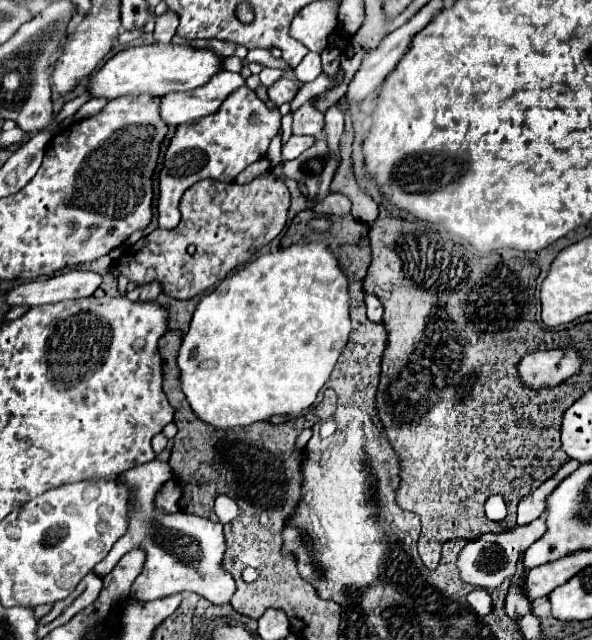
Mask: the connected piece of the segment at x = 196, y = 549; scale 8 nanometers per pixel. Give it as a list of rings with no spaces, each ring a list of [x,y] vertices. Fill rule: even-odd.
[[[150,461],[146,465],[138,465],[130,471],[126,471],[122,477],[124,481],[134,489],[130,499],[130,529],[126,531],[126,537],[118,539],[114,549],[94,567],[94,573],[98,577],[106,577],[120,557],[128,553],[134,547],[140,547],[146,551],[146,565],[144,571],[136,577],[132,585],[132,597],[140,601],[152,601],[162,599],[174,593],[192,591],[200,597],[212,601],[212,603],[229,603],[236,590],[236,584],[232,575],[222,567],[226,543],[222,533],[222,523],[212,523],[210,519],[198,517],[198,515],[160,515],[154,509],[154,493],[172,477],[172,469],[168,463],[162,461]]]

